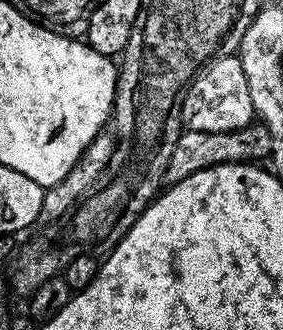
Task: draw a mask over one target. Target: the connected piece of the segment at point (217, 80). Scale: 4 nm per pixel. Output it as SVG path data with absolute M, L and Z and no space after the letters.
M236 55L231 56L218 56L205 68L198 72L197 77L194 78L193 83L185 90L184 96L181 97L181 123L184 131L190 132L191 130L199 130L200 132L240 132L252 125L255 120L255 113L253 110L253 102L251 100L251 90L247 86L247 74L243 72L243 66L240 59Z

